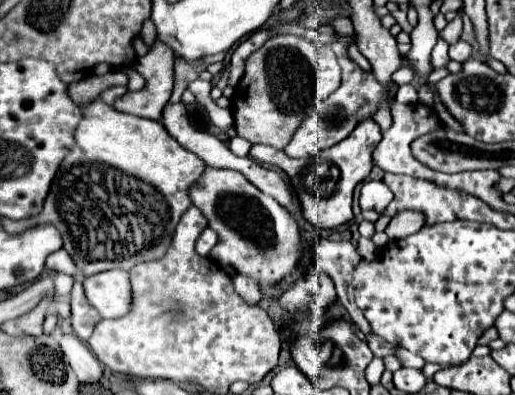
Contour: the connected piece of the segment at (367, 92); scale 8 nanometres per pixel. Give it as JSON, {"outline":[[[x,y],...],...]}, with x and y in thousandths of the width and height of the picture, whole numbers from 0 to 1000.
{"outline":[[[658,89],[654,104],[643,114],[654,149],[658,149],[658,165],[662,165],[662,180],[666,180],[666,210],[662,220],[643,241],[635,246],[631,256],[623,256],[612,276],[612,291],[592,301],[588,316],[573,332],[569,352],[561,357],[561,367],[550,377],[561,397],[569,403],[596,403],[604,392],[619,392],[619,382],[631,382],[635,372],[658,362],[662,352],[670,352],[685,327],[689,316],[709,301],[709,296],[720,296],[736,261],[740,261],[740,235],[744,235],[744,215],[736,215],[728,205],[728,195],[720,185],[709,185],[705,175],[697,175],[678,144],[674,144],[674,114],[685,109],[678,94],[666,94]]]}

